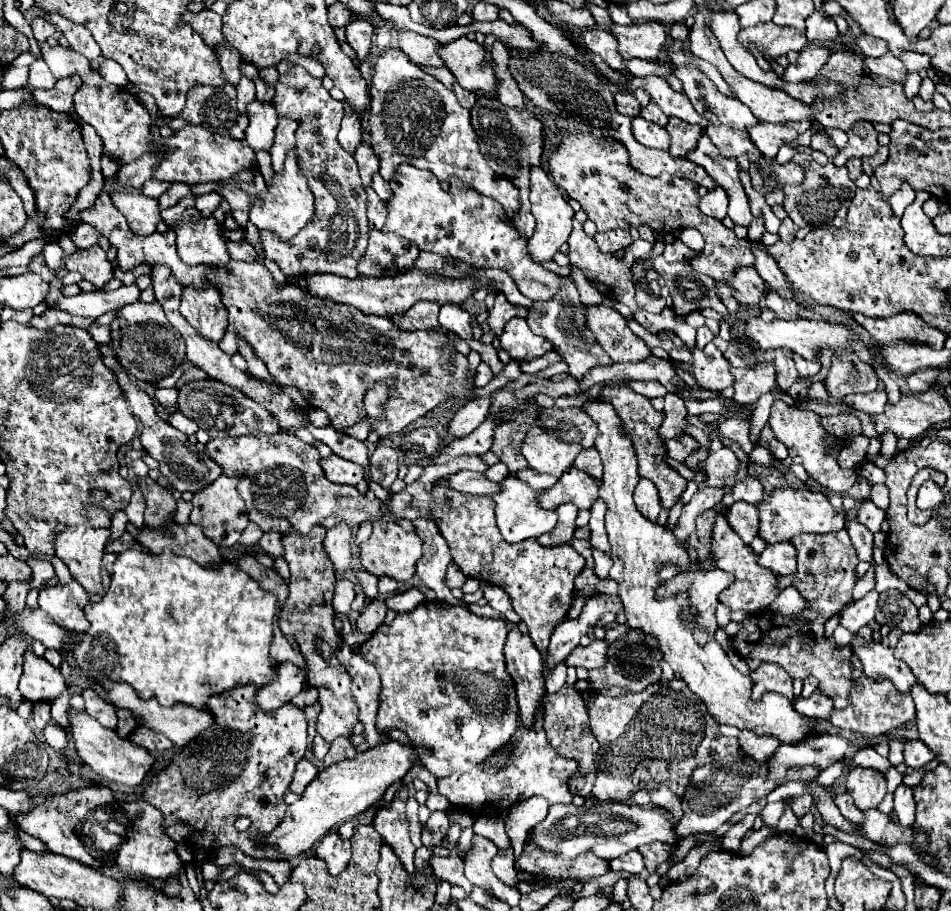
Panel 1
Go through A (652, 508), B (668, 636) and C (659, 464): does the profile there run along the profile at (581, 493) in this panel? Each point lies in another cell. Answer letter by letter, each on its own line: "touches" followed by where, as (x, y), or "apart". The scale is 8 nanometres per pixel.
A: apart
B: touches (598, 490)
C: apart

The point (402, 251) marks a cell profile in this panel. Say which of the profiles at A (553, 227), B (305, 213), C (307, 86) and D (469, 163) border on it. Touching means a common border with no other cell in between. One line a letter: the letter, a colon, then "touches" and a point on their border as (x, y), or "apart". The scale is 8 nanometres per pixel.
A: apart
B: apart
C: touches (363, 252)
D: apart

